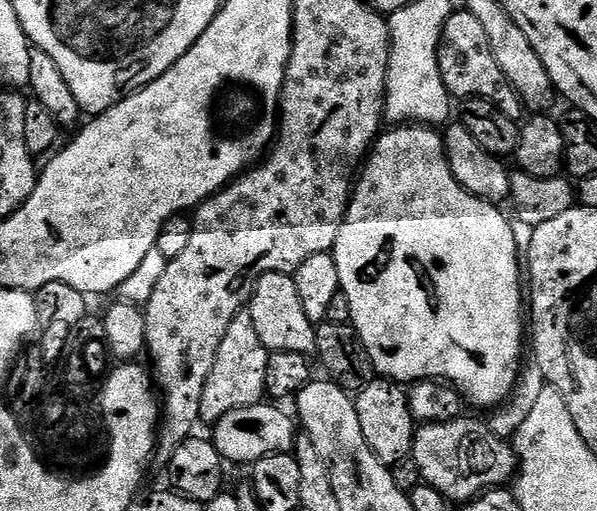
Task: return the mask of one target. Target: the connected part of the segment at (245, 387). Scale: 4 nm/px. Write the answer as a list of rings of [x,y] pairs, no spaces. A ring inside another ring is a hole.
[[[244,310],[236,314],[218,347],[213,369],[202,390],[199,419],[205,425],[216,425],[231,410],[244,409],[264,401],[267,389],[268,358],[270,352],[254,329],[252,314]]]

